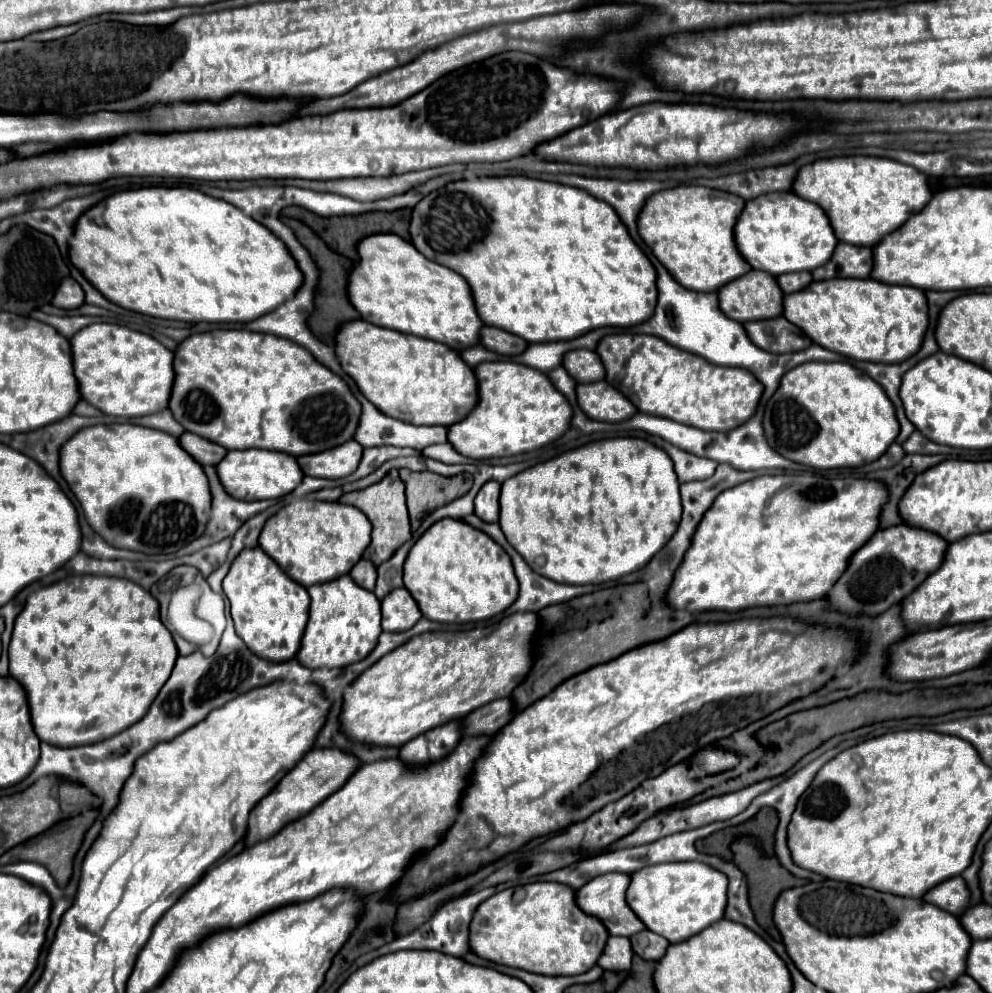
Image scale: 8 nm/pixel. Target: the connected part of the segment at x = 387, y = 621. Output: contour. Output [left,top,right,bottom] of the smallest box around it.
[382,587,422,633]

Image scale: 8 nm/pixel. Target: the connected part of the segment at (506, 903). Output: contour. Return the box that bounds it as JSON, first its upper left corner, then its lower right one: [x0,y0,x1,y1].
[468,883,608,975]

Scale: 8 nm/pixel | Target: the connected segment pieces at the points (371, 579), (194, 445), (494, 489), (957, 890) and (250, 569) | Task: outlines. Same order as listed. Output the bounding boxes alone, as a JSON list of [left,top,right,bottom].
[[350,559,376,591],[178,433,226,465],[474,481,500,523],[922,877,970,915],[222,547,310,661]]

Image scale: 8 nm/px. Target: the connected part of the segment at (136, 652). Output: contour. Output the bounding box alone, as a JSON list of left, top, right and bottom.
[10,575,178,747]

